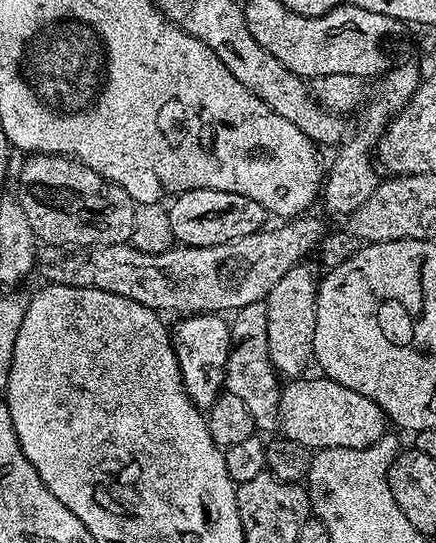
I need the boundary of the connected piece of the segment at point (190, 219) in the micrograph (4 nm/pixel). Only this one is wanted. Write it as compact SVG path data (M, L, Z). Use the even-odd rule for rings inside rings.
M189 189L186 193L177 194L168 205L170 230L174 241L185 247L212 247L216 243L228 243L228 239L240 239L244 235L257 233L267 224L268 214L256 199L236 195L232 191L215 189Z

